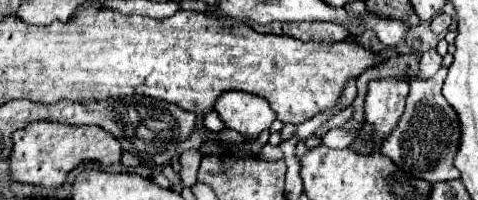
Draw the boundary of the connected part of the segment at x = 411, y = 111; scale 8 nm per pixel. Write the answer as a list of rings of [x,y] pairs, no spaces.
[[[442,67],[430,79],[416,79],[410,83],[410,93],[406,101],[406,111],[396,127],[396,131],[384,141],[380,153],[390,157],[402,171],[412,177],[426,179],[430,183],[460,179],[460,171],[454,167],[452,159],[458,151],[460,123],[456,111],[442,95],[442,83],[446,79],[446,69]]]

